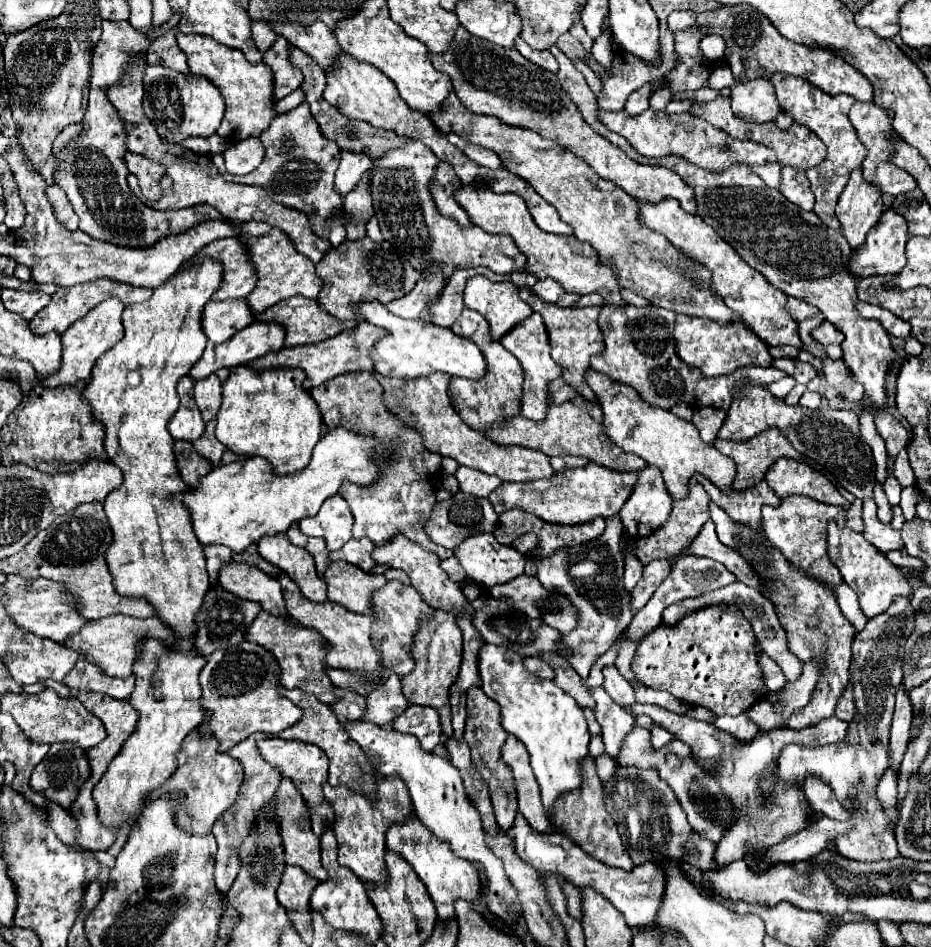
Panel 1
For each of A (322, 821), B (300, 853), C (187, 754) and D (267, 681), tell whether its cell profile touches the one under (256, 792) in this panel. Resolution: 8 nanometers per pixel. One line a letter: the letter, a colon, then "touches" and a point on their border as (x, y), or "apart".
A: touches (265, 760)
B: touches (277, 786)
C: touches (238, 789)
D: touches (248, 737)

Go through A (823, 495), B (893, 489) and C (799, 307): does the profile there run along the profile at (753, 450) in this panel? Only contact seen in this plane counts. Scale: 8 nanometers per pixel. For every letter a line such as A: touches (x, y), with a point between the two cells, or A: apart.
A: touches (777, 460)
B: apart
C: apart

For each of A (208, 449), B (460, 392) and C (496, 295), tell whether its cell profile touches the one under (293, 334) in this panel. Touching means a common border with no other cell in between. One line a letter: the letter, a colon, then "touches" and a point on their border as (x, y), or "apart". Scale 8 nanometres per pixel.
A: apart
B: apart
C: apart

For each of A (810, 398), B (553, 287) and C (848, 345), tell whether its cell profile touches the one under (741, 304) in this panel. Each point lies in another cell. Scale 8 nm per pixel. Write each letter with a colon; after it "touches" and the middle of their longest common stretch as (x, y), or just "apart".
A: apart
B: apart
C: touches (743, 258)

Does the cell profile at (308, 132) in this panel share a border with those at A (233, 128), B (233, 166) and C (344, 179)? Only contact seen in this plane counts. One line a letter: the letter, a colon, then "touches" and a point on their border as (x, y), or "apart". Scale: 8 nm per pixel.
A: touches (268, 127)
B: touches (250, 171)
C: touches (334, 176)

